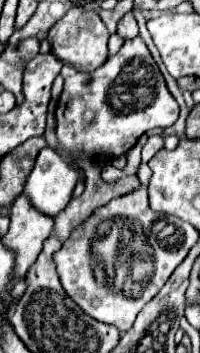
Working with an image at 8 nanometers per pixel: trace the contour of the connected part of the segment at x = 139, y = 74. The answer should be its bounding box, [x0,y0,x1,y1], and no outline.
[56,36,178,164]

